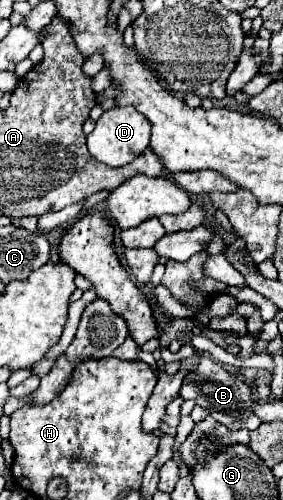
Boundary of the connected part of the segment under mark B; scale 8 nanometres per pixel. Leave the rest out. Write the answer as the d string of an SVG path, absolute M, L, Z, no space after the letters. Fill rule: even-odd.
M201 353L201 363L195 373L189 373L181 387L183 399L193 399L197 405L201 405L215 421L223 423L229 429L247 429L255 431L255 427L261 425L261 419L253 413L253 391L249 385L245 385L237 375L229 373L223 365L213 361L207 353Z

